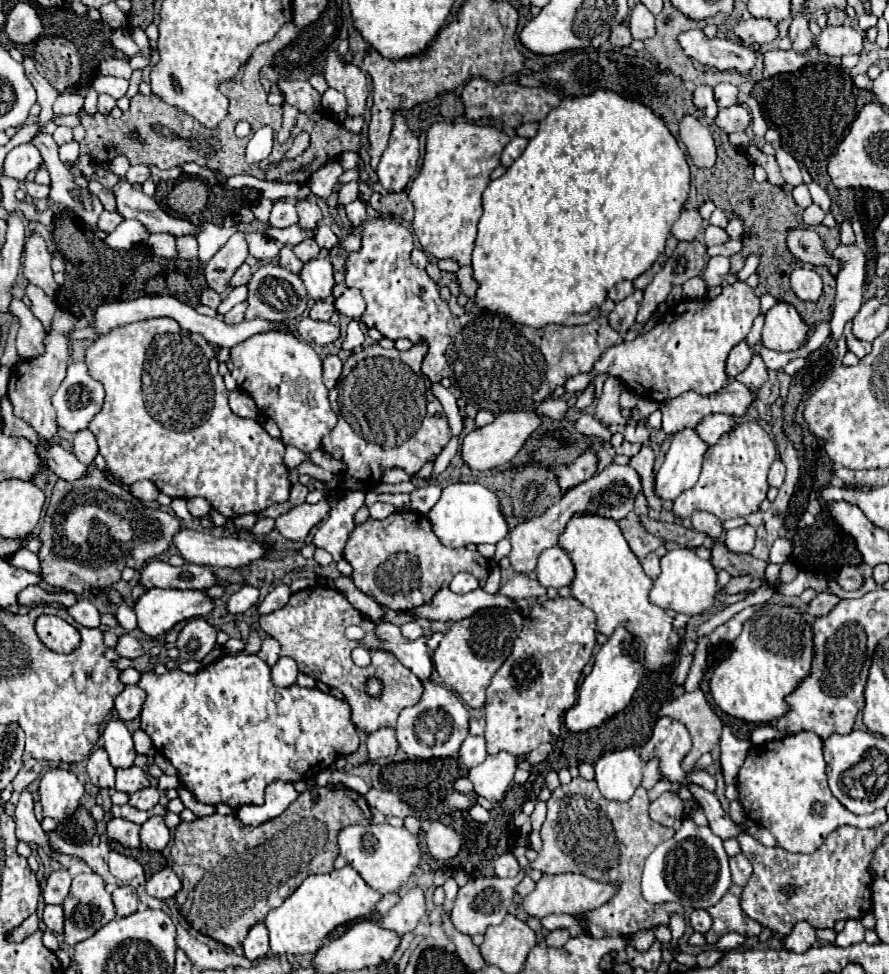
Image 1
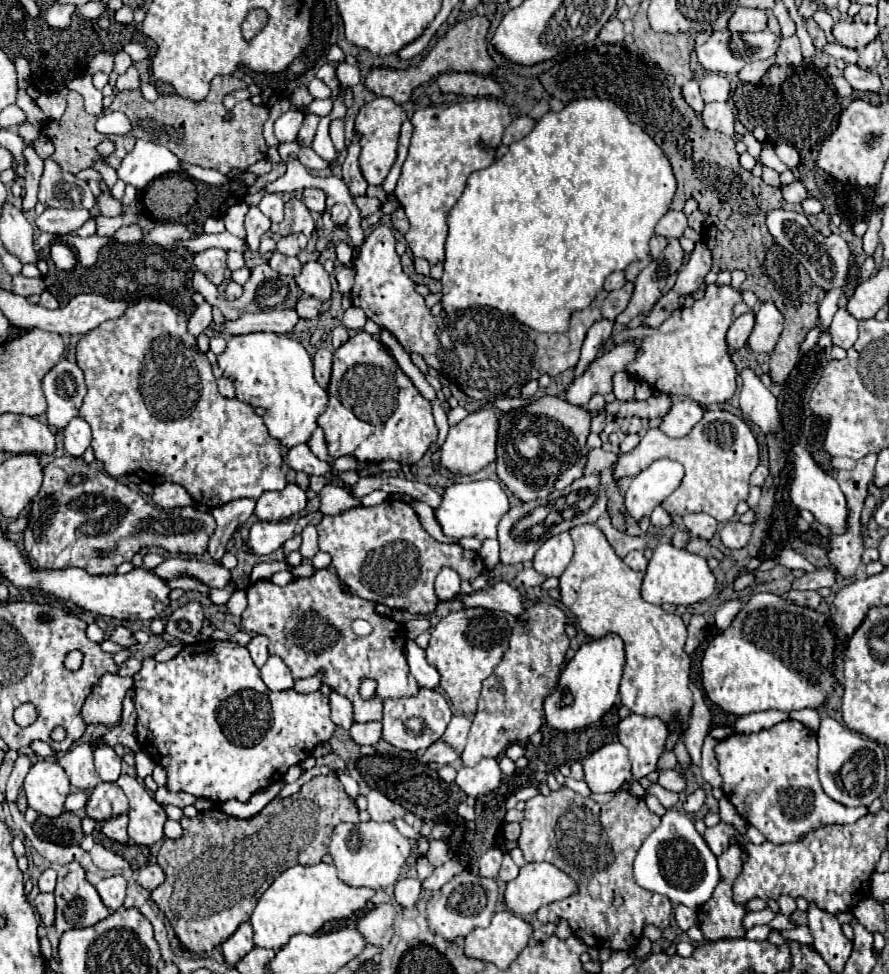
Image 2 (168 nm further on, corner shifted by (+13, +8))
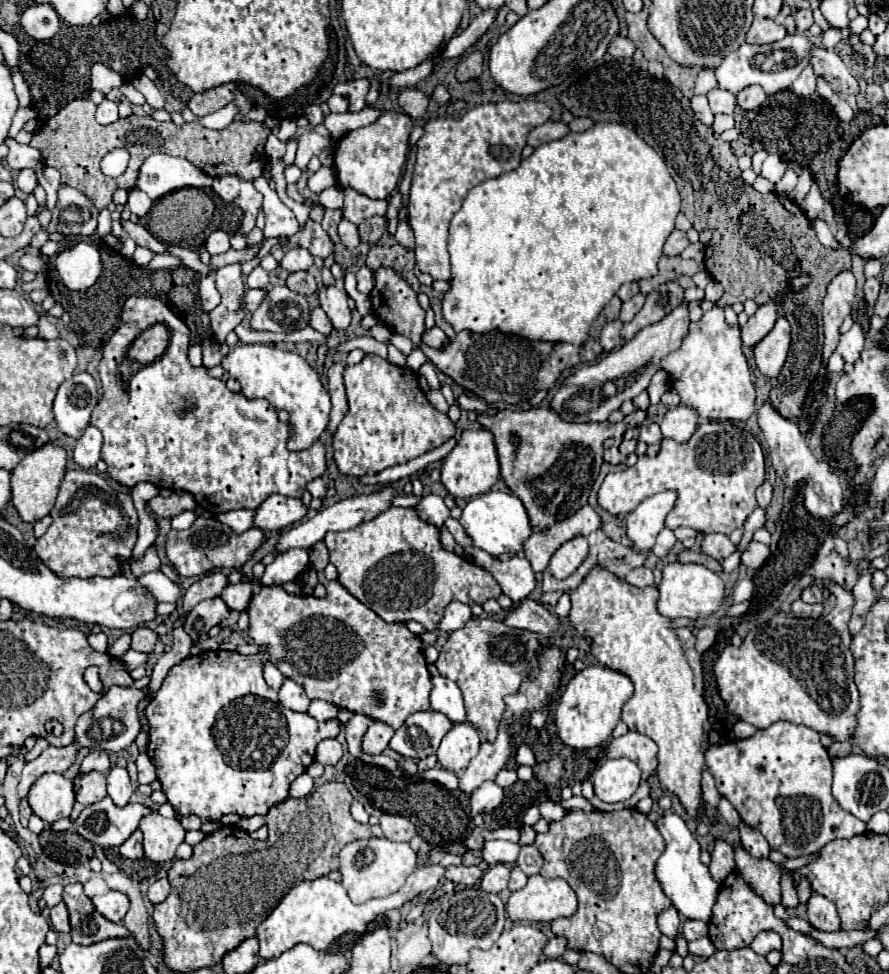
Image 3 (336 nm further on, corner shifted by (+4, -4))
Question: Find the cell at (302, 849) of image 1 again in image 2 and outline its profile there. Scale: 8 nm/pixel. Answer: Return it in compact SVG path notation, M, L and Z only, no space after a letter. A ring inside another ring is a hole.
M337 772L329 776L315 776L301 790L289 798L277 798L273 804L267 804L257 816L249 820L237 820L225 814L219 808L199 812L195 818L183 816L181 826L185 834L179 840L165 838L159 854L157 864L165 872L165 882L151 892L151 900L159 906L159 910L167 916L175 936L179 938L181 946L189 952L211 952L215 946L223 944L239 924L251 918L251 912L263 892L273 884L277 876L281 876L287 868L301 864L311 866L319 864L321 858L327 854L331 834L337 824L341 822L359 822L359 810L355 802L345 794L343 784Z

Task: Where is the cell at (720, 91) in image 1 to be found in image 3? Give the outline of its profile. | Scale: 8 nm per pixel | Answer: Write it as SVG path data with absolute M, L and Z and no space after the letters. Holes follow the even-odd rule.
M714 88L708 92L708 102L714 114L732 114L736 108L736 96L720 88Z

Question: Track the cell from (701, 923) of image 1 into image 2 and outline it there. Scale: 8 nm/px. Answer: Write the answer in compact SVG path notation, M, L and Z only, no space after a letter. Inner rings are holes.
M677 906L675 908L675 920L677 920L677 926L685 932L685 930L689 930L691 926L695 926L697 924L697 912L695 910L691 910L691 908L687 908L687 906Z

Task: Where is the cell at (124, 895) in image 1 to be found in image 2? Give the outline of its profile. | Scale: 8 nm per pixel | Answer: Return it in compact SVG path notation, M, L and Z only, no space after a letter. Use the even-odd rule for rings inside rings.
M111 876L111 878L97 882L95 890L99 892L101 902L109 910L119 910L123 906L123 900L125 900L125 886L127 886L127 882L123 876Z

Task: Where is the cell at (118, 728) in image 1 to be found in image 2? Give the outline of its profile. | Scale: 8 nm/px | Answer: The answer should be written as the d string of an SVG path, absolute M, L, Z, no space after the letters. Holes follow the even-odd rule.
M99 746L95 750L95 768L103 782L117 782L121 776L121 758L113 752L113 748Z

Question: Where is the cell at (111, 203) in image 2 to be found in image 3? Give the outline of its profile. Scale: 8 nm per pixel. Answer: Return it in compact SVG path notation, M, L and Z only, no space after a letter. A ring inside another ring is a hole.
M120 220L120 224L122 224L122 228L128 232L128 236L130 236L138 246L150 248L150 250L156 252L156 254L166 252L164 244L162 244L158 238L154 238L142 224L134 224L134 222L130 222L130 220Z

